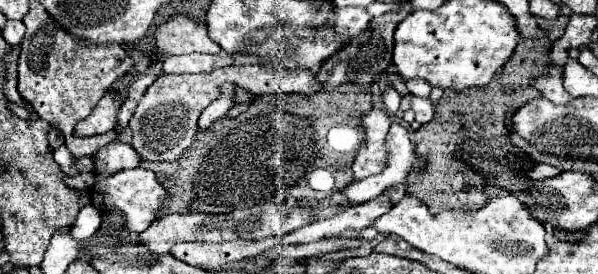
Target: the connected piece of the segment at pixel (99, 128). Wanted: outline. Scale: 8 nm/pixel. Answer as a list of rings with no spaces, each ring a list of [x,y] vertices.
[[[109,88],[105,92],[105,96],[97,102],[93,112],[85,120],[77,122],[75,136],[93,136],[93,134],[105,134],[105,132],[113,130],[121,104],[123,104],[121,94],[117,94],[113,88]]]

